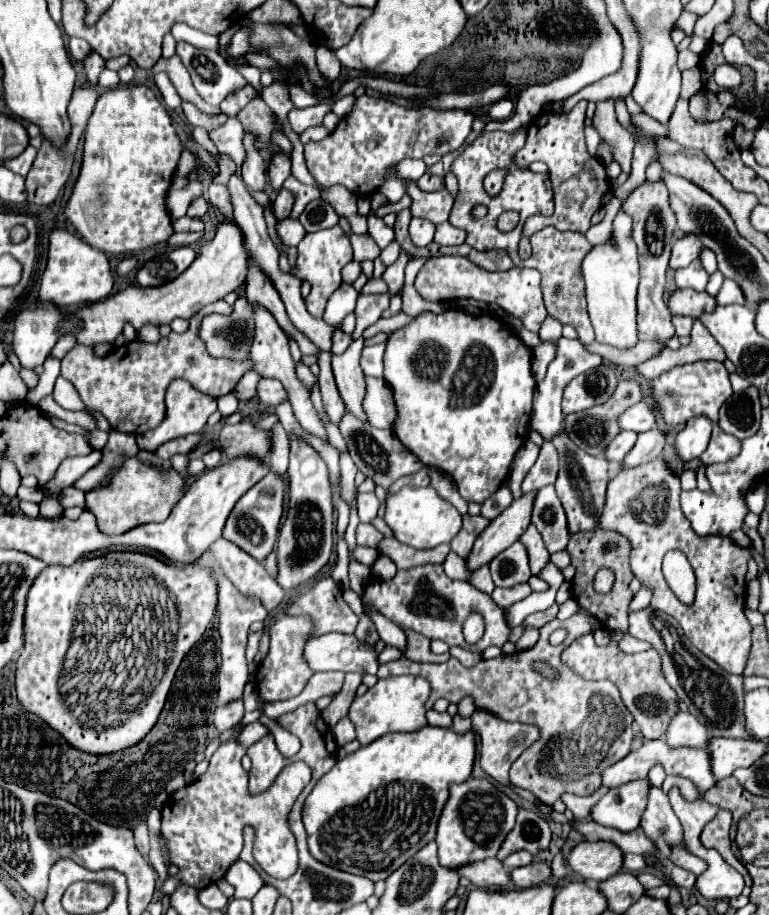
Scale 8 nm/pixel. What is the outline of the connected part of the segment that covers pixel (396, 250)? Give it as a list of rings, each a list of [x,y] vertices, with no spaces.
[[[394,241],[394,245],[388,245],[388,247],[380,253],[380,261],[382,261],[384,265],[392,265],[392,263],[398,259],[398,255],[400,255],[400,247],[398,247],[398,243]]]

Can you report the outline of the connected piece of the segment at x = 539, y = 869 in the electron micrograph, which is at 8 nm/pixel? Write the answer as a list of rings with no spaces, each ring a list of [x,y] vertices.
[[[530,863],[530,865],[524,865],[524,867],[510,871],[512,883],[520,889],[546,883],[550,879],[550,875],[552,875],[552,869],[548,863]]]

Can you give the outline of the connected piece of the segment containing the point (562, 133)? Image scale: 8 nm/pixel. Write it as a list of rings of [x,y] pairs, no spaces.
[[[586,101],[576,103],[568,113],[540,113],[536,117],[536,121],[532,121],[532,125],[528,125],[528,139],[526,145],[518,151],[516,155],[516,165],[528,167],[532,161],[544,161],[548,165],[548,175],[552,181],[552,191],[554,191],[554,201],[556,201],[556,209],[552,213],[552,217],[544,217],[544,215],[533,215],[527,218],[522,227],[522,241],[518,247],[520,259],[528,259],[532,254],[532,248],[529,242],[530,235],[534,235],[536,231],[546,227],[546,221],[550,221],[550,225],[558,227],[560,231],[574,231],[586,233],[591,227],[591,218],[600,209],[600,203],[604,199],[604,195],[610,192],[610,181],[606,177],[604,165],[598,161],[598,157],[588,155],[586,151],[586,143],[584,143],[584,125],[586,119]]]

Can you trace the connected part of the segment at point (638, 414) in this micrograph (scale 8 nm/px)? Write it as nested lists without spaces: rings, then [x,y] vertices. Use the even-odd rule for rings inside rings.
[[[636,403],[618,417],[618,427],[624,431],[648,431],[656,425],[656,411],[650,403]]]

